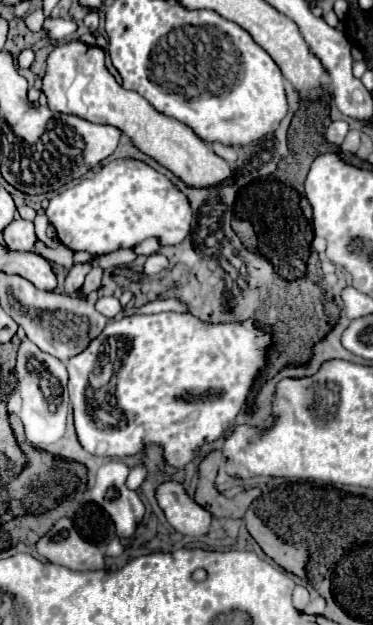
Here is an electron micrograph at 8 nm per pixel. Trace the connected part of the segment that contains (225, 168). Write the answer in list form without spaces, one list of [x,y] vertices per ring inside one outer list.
[[[68,42],[64,46],[56,46],[48,58],[46,58],[46,72],[44,72],[44,78],[42,78],[42,92],[46,94],[48,98],[48,106],[50,110],[54,112],[64,112],[64,114],[74,114],[74,116],[80,116],[88,122],[96,122],[96,124],[110,124],[110,126],[116,126],[118,130],[122,130],[126,136],[130,136],[130,140],[134,142],[136,148],[140,148],[142,152],[146,152],[148,156],[152,156],[154,160],[158,160],[164,168],[172,170],[178,178],[182,178],[188,186],[194,186],[194,188],[204,188],[204,186],[214,186],[226,178],[232,176],[232,170],[230,166],[212,152],[212,148],[200,140],[186,124],[170,118],[170,116],[164,116],[160,112],[156,112],[156,108],[152,108],[152,104],[148,100],[144,100],[138,92],[132,92],[132,90],[126,90],[122,88],[116,78],[108,72],[106,64],[106,54],[102,48],[96,48],[96,46],[88,46],[84,42]]]

